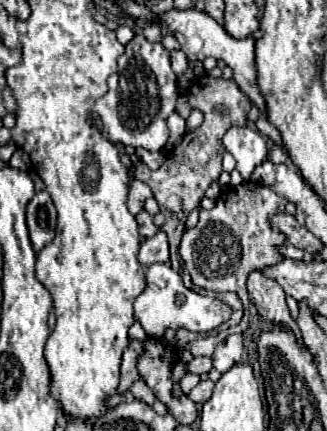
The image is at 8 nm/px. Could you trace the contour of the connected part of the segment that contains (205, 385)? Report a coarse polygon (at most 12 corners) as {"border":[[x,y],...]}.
{"border":[[200,380],[188,394],[198,406],[210,400],[212,380]]}

